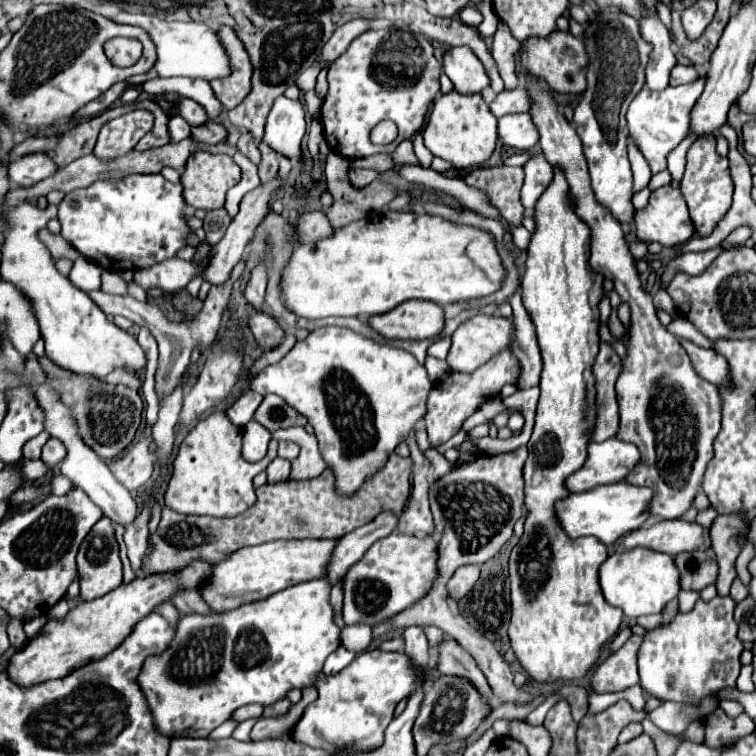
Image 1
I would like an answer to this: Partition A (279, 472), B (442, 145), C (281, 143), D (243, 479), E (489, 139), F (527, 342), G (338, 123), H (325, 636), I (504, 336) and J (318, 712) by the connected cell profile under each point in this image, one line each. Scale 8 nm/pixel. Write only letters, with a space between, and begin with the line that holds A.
A
B E
C
D
F
G
H
I
J

